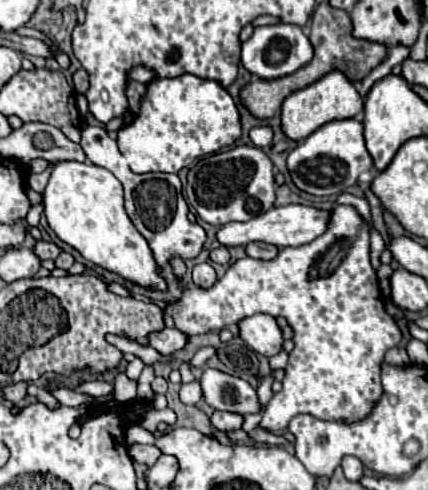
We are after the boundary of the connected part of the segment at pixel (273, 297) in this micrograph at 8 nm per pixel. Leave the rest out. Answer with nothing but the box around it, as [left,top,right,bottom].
[164,205,402,433]

